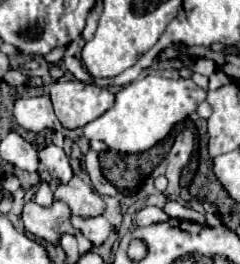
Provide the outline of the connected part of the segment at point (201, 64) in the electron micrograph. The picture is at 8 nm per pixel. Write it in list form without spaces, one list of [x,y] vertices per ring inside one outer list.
[[[199,58],[196,62],[193,63],[193,66],[190,67],[195,73],[199,73],[209,77],[217,69],[214,61],[204,58]]]

